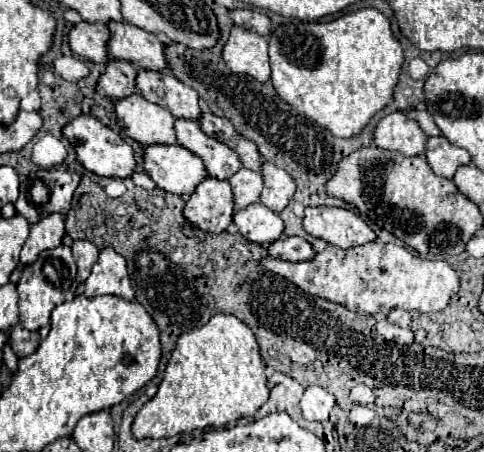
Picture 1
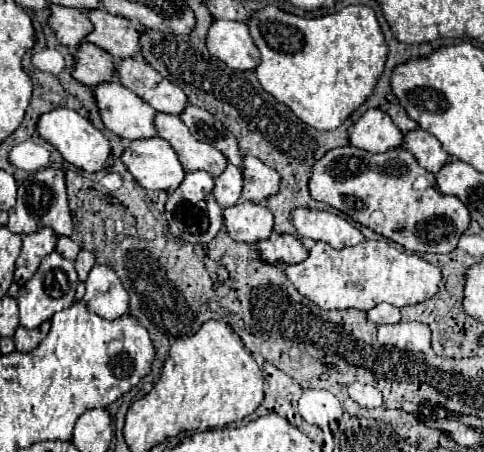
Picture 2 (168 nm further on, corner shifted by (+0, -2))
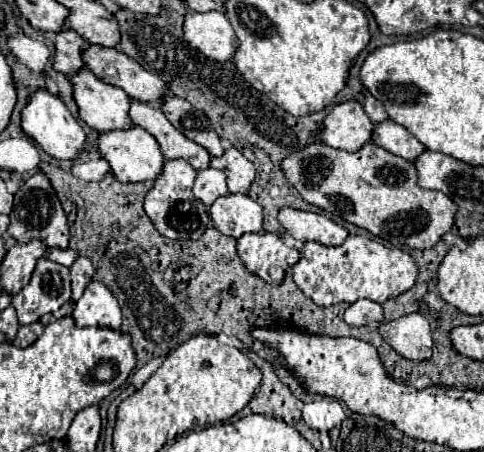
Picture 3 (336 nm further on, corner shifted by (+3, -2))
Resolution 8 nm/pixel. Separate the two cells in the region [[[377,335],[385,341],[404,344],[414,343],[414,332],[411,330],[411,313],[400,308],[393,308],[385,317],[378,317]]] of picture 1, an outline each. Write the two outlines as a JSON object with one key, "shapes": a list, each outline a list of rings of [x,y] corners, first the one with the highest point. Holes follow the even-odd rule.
{"shapes":[[[[393,308],[393,310],[390,310],[390,313],[388,313],[385,317],[386,320],[392,324],[396,324],[403,328],[411,327],[411,313],[407,310]]],[[[378,317],[376,325],[377,335],[385,341],[396,342],[404,348],[404,344],[414,343],[414,332],[411,327],[403,328],[396,324],[392,324],[386,320],[386,317]]]]}

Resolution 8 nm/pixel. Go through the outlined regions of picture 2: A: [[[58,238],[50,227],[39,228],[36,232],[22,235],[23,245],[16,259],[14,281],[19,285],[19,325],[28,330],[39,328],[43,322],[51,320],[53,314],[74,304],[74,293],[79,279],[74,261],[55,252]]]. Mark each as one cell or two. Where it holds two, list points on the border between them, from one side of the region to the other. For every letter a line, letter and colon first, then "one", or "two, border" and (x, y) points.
A: two, border (54, 252), (49, 253), (37, 265), (33, 274), (19, 285)

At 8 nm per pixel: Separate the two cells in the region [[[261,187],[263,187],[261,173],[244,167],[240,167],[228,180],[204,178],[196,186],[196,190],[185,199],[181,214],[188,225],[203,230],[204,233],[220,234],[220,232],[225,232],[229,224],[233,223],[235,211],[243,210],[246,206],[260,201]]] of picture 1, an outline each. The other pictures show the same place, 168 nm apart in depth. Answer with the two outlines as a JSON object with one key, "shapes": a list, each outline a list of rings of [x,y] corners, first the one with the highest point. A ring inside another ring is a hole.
{"shapes":[[[[240,167],[227,181],[232,187],[234,211],[243,210],[246,206],[260,201],[263,187],[261,173]]],[[[204,178],[196,190],[187,196],[181,214],[188,225],[204,233],[220,234],[233,223],[232,187],[227,180]]]]}

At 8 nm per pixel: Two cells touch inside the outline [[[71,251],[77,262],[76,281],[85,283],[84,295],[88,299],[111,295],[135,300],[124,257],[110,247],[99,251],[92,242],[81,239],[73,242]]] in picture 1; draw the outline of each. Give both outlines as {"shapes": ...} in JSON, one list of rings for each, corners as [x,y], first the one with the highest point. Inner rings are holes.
{"shapes":[[[[79,239],[73,242],[71,251],[77,262],[76,281],[85,283],[94,263],[98,261],[99,250],[92,242]]],[[[112,248],[99,251],[98,261],[85,282],[84,295],[90,297],[111,295],[123,298],[125,301],[135,300],[130,275],[124,257]]]]}

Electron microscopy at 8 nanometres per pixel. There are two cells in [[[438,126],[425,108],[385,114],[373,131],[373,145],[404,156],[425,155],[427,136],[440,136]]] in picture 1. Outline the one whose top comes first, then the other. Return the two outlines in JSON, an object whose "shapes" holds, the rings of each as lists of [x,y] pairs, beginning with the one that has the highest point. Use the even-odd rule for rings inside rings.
{"shapes":[[[[425,108],[408,109],[403,112],[406,117],[416,121],[421,130],[424,131],[427,136],[440,136],[440,130],[438,126],[433,122],[432,115],[426,111]]],[[[403,112],[385,114],[373,131],[373,145],[380,149],[397,151],[404,156],[425,155],[427,134],[416,121]]]]}

